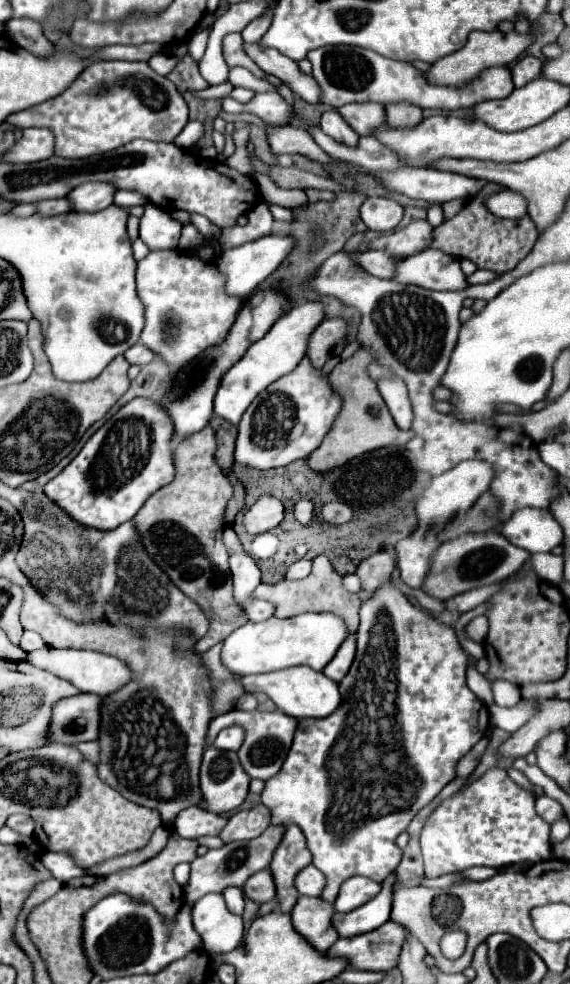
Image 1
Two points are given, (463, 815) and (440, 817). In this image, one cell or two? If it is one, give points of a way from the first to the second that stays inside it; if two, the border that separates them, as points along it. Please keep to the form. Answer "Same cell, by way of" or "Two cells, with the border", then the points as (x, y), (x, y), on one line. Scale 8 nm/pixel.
Same cell, by way of (449, 825), (439, 821)

